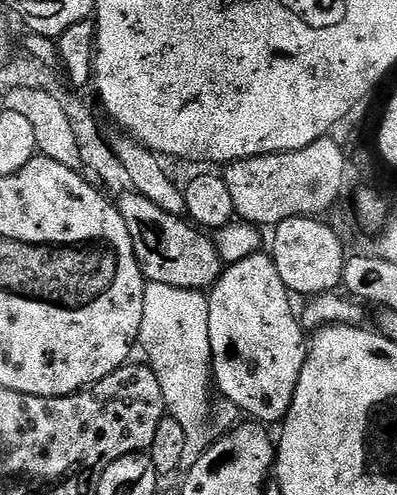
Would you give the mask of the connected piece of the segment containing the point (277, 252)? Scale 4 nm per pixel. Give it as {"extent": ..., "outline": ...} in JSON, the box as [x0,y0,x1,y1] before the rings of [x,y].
{"extent":[271,215,347,295],"outline":[[[300,215],[278,223],[272,228],[273,248],[271,254],[275,261],[275,269],[279,269],[279,277],[283,277],[283,285],[294,295],[327,295],[341,287],[343,265],[347,258],[347,250],[341,244],[337,231],[320,218]]]}

